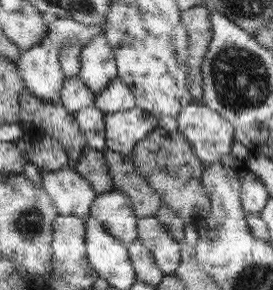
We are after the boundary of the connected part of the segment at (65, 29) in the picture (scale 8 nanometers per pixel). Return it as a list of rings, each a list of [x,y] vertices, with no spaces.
[[[57,18],[46,28],[46,36],[42,42],[27,51],[22,51],[18,59],[18,74],[25,82],[25,87],[33,95],[43,101],[56,103],[60,99],[60,91],[66,77],[59,65],[60,51],[67,44],[81,44],[82,47],[89,43],[96,35],[103,34],[103,25],[83,25],[73,19]]]

